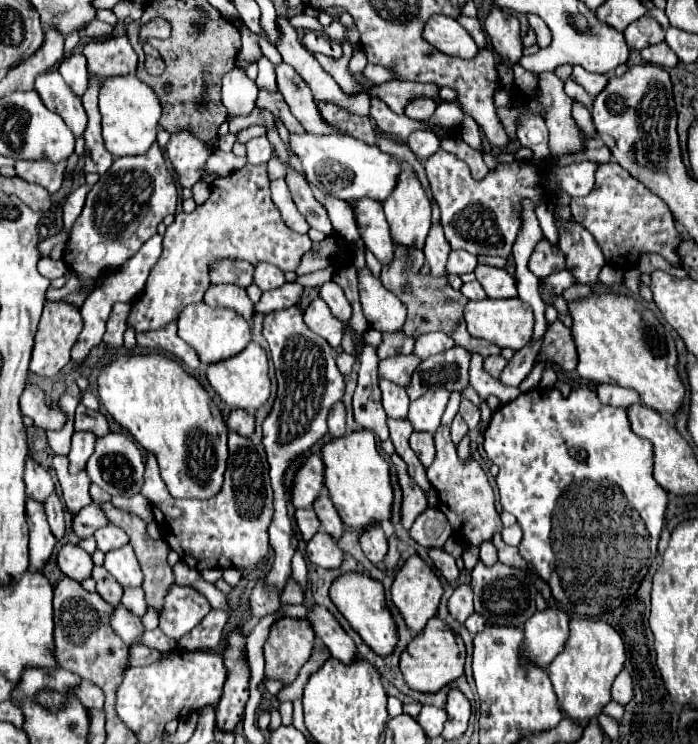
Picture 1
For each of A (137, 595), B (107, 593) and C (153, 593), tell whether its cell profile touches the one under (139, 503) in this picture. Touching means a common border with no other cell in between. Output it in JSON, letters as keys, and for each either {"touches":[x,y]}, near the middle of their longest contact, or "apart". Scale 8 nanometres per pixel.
{"A":"apart","B":"apart","C":{"touches":[129,511]}}

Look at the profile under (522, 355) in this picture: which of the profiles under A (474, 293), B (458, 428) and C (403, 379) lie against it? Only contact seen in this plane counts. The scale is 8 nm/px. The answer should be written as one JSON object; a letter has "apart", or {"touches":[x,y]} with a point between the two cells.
{"A":"apart","B":"apart","C":"apart"}

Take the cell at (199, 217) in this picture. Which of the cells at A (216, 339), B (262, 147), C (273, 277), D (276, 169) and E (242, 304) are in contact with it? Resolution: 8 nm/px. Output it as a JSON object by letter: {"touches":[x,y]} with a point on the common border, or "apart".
{"A":{"touches":[184,307]},"B":{"touches":[256,164]},"C":{"touches":[272,264]},"D":{"touches":[267,172]},"E":{"touches":[205,292]}}

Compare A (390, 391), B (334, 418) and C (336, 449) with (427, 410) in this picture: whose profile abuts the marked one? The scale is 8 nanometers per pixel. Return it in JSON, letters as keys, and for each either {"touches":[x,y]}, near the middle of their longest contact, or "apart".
{"A":{"touches":[408,409]},"B":"apart","C":"apart"}

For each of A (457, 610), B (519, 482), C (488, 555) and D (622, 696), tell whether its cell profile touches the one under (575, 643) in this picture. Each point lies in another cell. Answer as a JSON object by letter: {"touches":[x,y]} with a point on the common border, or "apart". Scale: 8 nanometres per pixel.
{"A":"apart","B":{"touches":[587,618]},"C":"apart","D":{"touches":[612,684]}}

